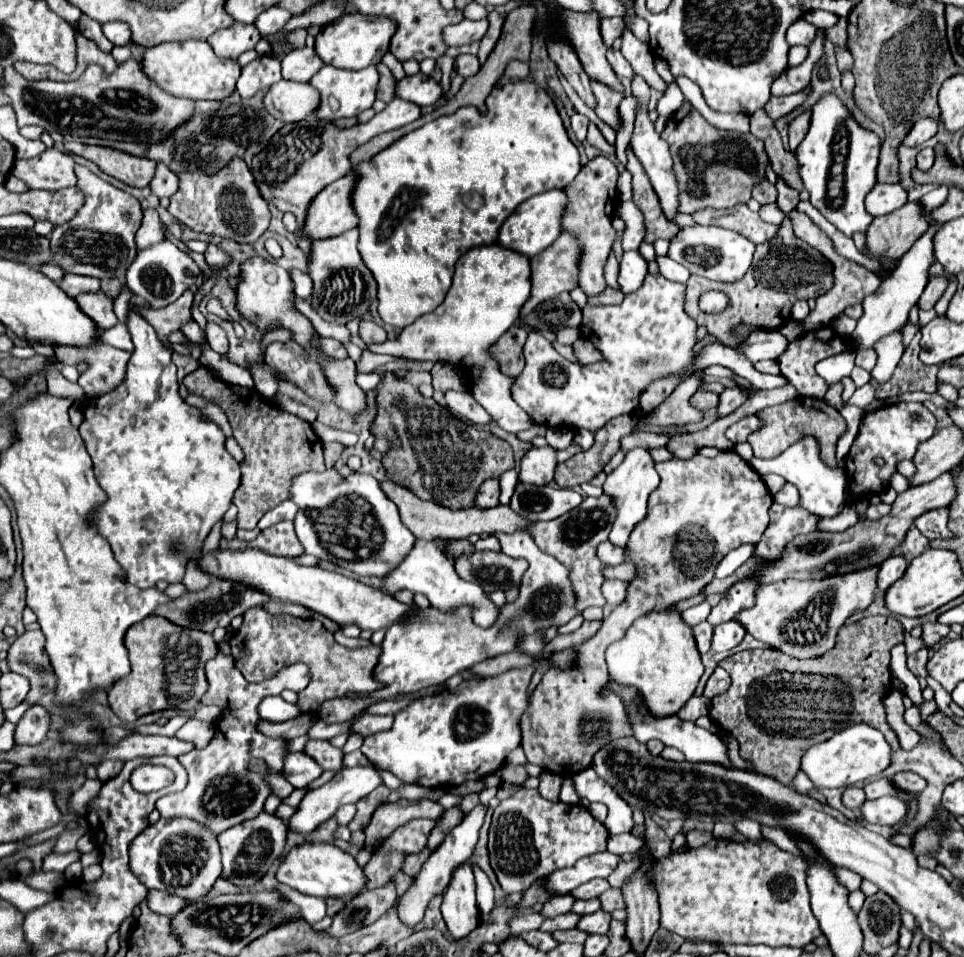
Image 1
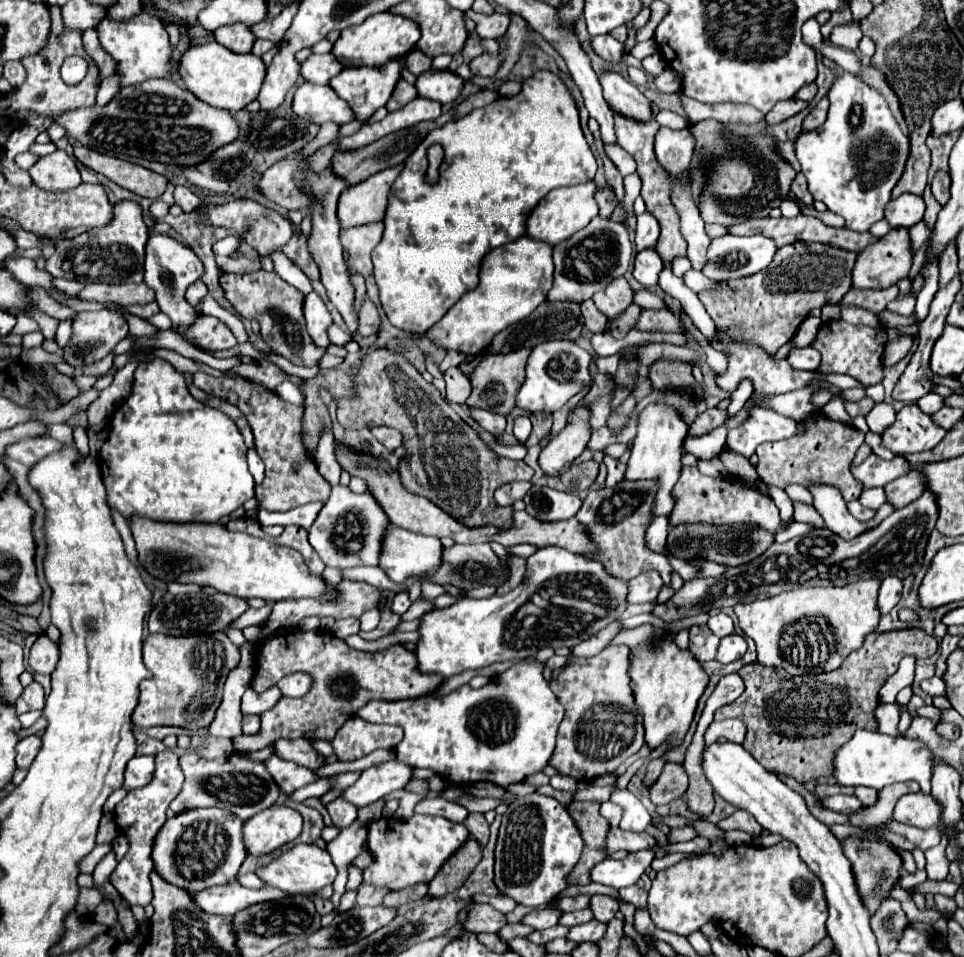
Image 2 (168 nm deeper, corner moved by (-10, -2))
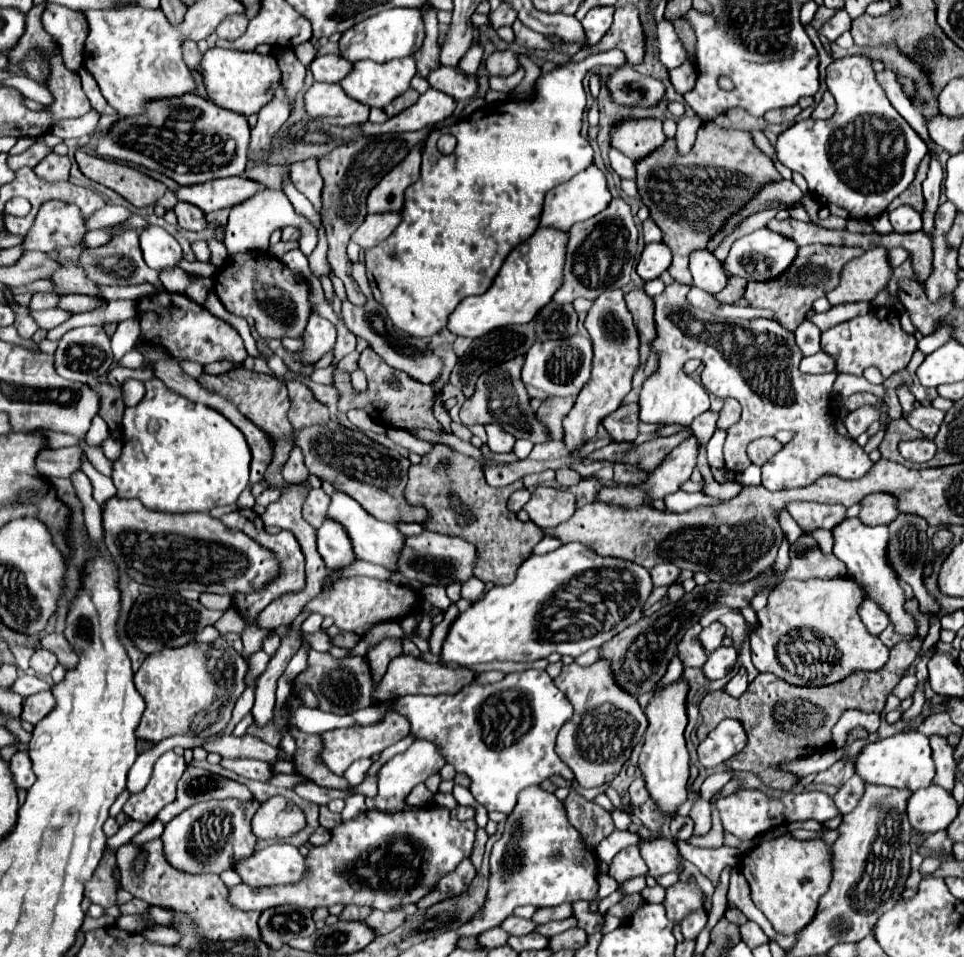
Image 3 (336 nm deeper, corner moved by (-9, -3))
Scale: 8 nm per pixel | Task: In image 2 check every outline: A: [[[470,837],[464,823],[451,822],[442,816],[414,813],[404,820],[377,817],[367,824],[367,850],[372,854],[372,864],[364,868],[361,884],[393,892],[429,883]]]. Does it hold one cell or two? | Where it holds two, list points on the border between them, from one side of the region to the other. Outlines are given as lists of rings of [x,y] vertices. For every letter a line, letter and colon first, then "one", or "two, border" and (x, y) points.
A: one

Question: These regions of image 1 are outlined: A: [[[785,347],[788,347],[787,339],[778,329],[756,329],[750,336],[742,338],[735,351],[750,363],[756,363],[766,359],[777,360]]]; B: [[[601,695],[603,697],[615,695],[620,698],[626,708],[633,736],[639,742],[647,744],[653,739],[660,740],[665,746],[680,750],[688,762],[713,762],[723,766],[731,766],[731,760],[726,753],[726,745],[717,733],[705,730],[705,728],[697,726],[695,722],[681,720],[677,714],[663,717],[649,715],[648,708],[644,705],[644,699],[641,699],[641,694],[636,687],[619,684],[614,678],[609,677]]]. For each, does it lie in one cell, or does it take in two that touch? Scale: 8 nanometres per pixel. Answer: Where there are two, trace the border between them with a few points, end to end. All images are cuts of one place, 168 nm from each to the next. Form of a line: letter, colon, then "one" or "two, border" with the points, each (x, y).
A: one
B: one

